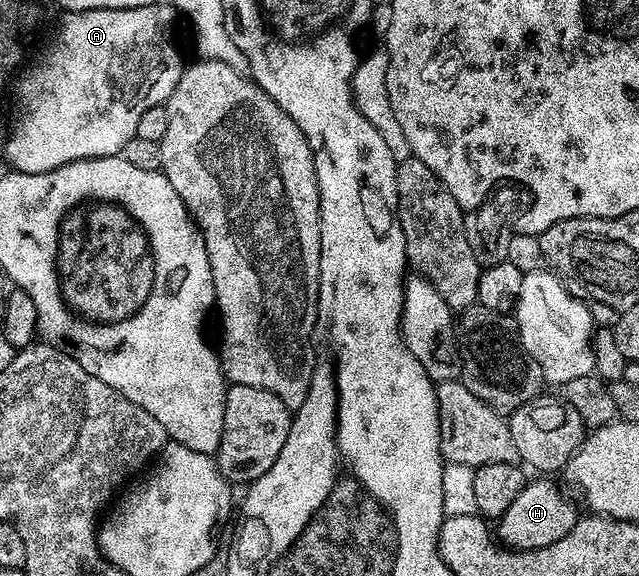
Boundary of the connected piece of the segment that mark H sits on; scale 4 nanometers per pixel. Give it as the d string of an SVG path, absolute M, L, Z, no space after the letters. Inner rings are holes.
M536 477L533 481L525 482L522 493L518 493L518 497L514 497L514 505L510 505L510 509L506 509L504 516L499 519L498 527L500 527L500 535L498 531L498 539L503 546L517 551L529 551L530 549L542 549L542 545L554 545L554 541L566 537L566 533L570 533L570 529L574 529L578 512L576 507L551 483L551 478Z

